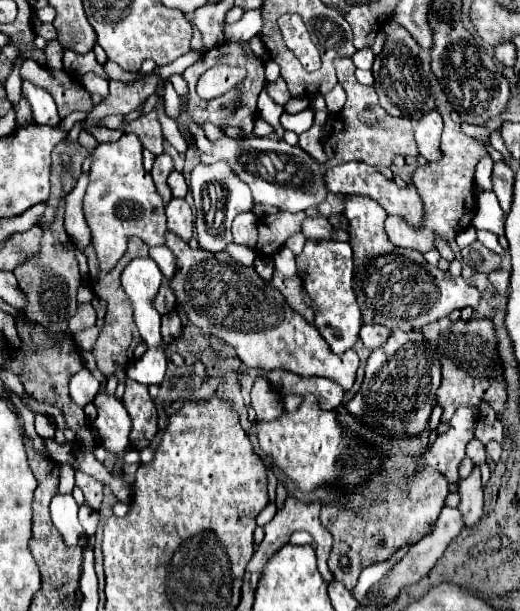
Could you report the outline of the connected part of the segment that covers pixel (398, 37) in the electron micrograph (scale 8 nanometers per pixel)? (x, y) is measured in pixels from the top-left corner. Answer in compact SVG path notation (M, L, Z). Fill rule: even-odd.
M389 19L389 23L385 23L383 31L387 33L387 43L385 43L381 55L377 55L375 63L373 63L375 89L379 93L381 107L393 117L405 117L405 119L419 121L425 113L435 109L435 103L429 95L429 79L427 79L425 69L417 55L419 45L409 35L409 31L405 31L405 27L401 27L393 19Z

